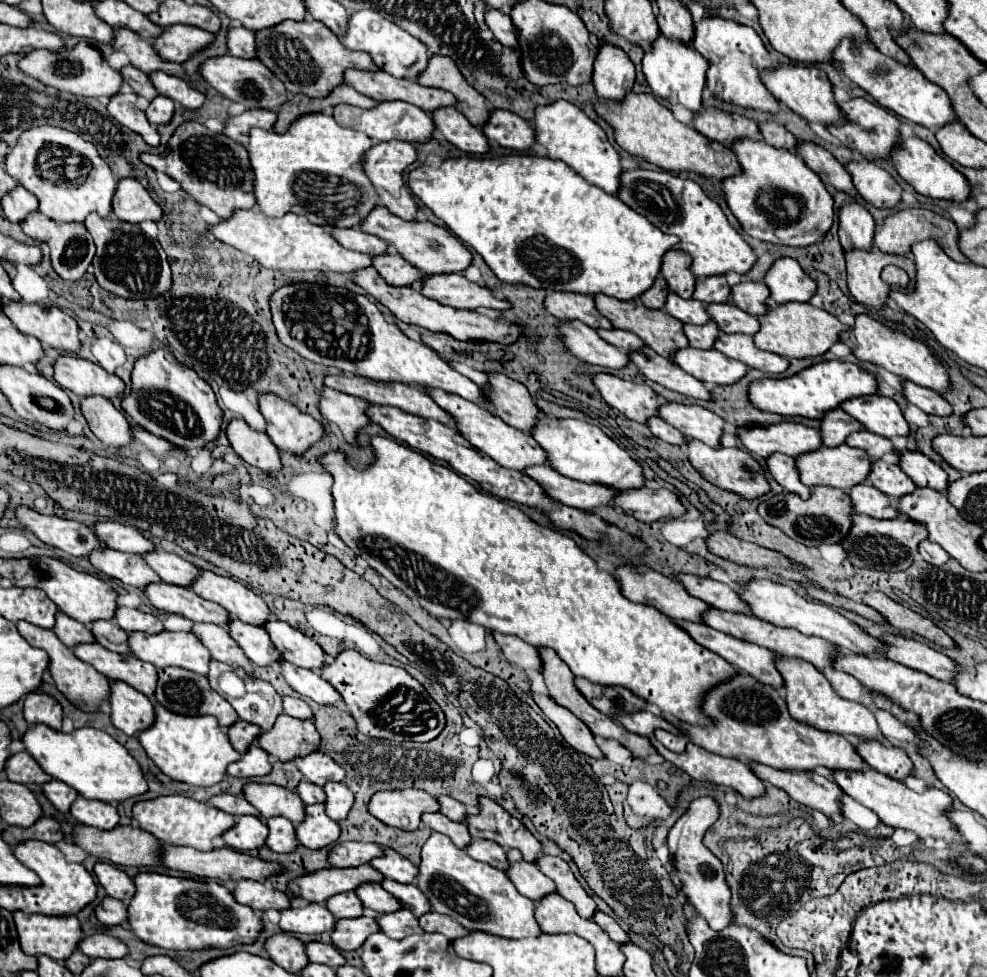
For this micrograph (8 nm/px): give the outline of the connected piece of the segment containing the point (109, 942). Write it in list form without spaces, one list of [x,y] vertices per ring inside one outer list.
[[[95,933],[79,943],[79,951],[91,959],[123,959],[129,955],[127,945],[107,933]]]

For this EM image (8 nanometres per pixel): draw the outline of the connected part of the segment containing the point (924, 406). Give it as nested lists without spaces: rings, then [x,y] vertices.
[[[911,381],[903,383],[903,393],[909,399],[909,403],[917,405],[921,411],[929,413],[929,415],[939,415],[939,417],[947,417],[953,413],[953,407],[947,403],[947,399],[943,399],[943,395],[939,395],[933,389],[915,385]]]

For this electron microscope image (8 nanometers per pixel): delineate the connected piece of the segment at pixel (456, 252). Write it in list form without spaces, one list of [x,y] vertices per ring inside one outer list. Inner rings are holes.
[[[377,207],[375,211],[371,211],[371,215],[361,223],[359,229],[365,233],[371,233],[371,235],[377,235],[377,237],[385,239],[387,243],[391,243],[403,259],[411,261],[411,265],[417,267],[425,275],[461,273],[473,261],[471,251],[451,231],[437,227],[429,221],[403,221],[397,215],[389,213],[385,207]]]

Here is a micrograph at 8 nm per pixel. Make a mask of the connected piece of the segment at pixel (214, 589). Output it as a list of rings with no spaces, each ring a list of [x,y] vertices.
[[[201,569],[199,573],[201,575],[191,589],[203,599],[221,605],[233,617],[241,619],[247,625],[263,627],[271,619],[271,611],[267,603],[247,585],[229,577],[219,577],[211,571]]]

